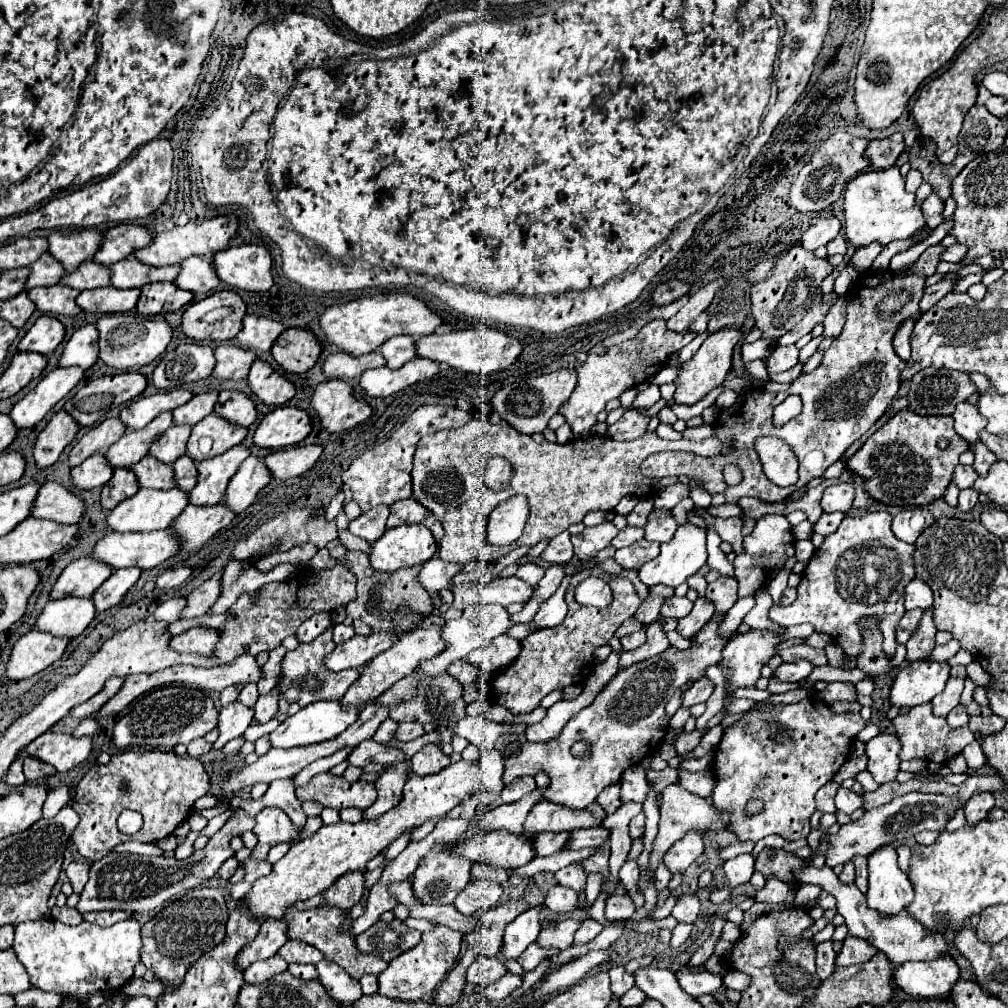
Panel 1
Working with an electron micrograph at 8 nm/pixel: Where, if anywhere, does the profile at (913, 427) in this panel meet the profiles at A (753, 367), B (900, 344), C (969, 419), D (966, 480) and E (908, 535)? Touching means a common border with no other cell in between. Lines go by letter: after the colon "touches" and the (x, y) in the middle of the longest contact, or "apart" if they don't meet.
A: apart
B: apart
C: touches (957, 434)
D: touches (953, 472)
E: touches (914, 507)

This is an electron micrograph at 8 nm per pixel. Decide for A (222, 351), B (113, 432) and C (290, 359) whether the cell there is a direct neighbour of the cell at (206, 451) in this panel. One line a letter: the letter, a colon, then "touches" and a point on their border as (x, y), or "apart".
A: apart
B: apart
C: apart

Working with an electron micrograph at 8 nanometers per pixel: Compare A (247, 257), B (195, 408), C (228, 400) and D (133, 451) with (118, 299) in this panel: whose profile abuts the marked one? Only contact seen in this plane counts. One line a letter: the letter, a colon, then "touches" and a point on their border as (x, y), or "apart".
A: apart
B: apart
C: apart
D: apart

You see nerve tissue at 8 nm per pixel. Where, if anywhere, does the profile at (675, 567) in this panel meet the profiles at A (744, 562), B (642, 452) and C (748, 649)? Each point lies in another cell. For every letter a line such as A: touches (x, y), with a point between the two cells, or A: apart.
A: apart
B: apart
C: apart

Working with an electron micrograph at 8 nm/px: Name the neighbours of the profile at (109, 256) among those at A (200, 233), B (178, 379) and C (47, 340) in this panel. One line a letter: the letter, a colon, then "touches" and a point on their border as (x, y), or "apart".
A: touches (145, 246)
B: apart
C: apart

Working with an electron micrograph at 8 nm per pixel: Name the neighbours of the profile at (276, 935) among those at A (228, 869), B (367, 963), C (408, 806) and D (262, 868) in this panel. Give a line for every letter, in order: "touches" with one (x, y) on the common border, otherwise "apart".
A: apart
B: touches (286, 927)
C: touches (273, 918)
D: apart

